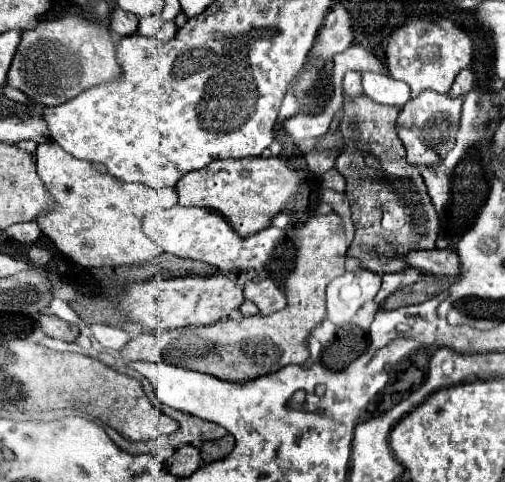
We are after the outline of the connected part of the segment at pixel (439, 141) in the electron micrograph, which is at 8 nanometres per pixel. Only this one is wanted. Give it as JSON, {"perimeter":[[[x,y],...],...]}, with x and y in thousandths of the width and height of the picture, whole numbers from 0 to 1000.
{"perimeter":[[[834,191],[814,203],[786,245],[786,278],[806,311],[806,336],[826,349],[869,349],[885,315],[901,299],[901,278],[909,270],[917,203],[897,203],[869,191]]]}

